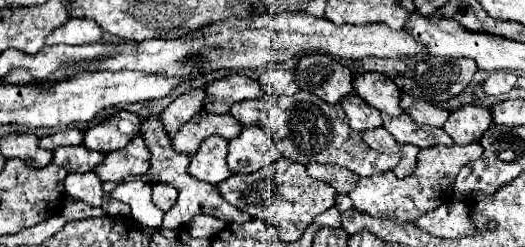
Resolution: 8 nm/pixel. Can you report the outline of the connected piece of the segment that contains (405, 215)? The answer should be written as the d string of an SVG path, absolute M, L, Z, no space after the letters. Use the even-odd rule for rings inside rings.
M479 142L467 144L467 146L431 146L423 148L417 156L417 170L409 178L395 178L393 172L369 176L369 178L359 178L357 186L353 192L349 192L349 198L353 202L353 208L359 212L369 212L369 216L377 216L383 220L393 220L393 222L411 222L441 204L449 200L449 192L455 184L457 172L471 160L481 158L483 146Z

